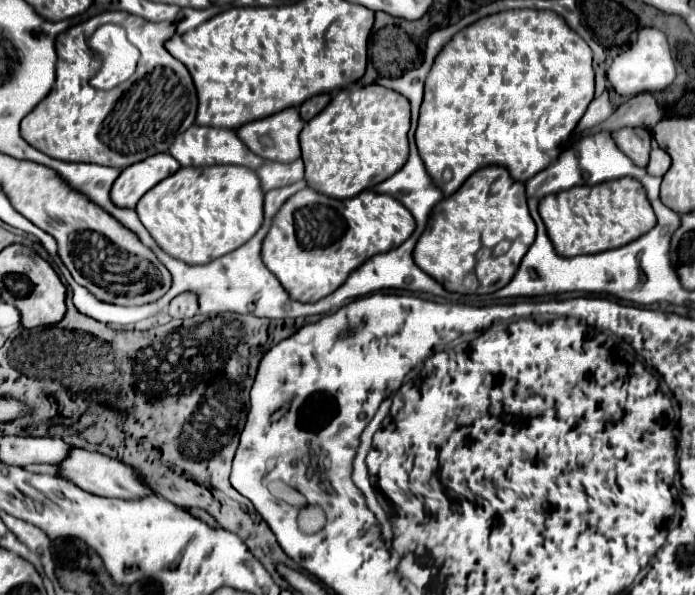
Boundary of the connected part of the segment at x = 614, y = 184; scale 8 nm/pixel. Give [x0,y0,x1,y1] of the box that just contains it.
[540,177,656,257]

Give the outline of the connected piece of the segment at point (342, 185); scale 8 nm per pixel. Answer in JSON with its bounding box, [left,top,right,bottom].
[300,83,410,199]

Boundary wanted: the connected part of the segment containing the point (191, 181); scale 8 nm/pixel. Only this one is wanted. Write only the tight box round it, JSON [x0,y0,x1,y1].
[136,167,264,265]

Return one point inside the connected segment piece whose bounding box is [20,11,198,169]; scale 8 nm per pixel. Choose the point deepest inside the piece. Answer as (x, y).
(118, 128)

